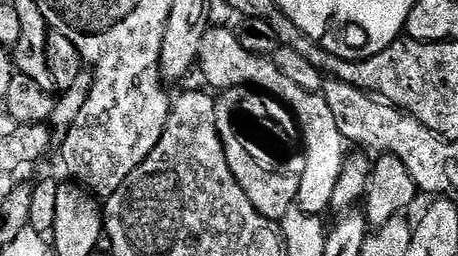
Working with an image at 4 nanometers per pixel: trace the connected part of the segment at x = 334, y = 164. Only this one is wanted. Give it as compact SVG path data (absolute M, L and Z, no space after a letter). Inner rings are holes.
M211 28L206 32L201 45L200 70L202 76L214 86L212 87L214 91L224 92L258 86L259 89L282 98L297 113L297 122L301 125L302 136L305 137L303 154L307 161L301 177L296 209L308 214L324 215L324 210L328 211L332 207L335 184L339 184L339 176L344 172L347 161L347 153L345 154L347 141L339 130L339 124L324 95L321 92L304 90L302 86L295 84L295 80L283 76L283 72L279 72L279 68L273 63L272 57L247 52L247 48L239 44L237 35L232 29Z

